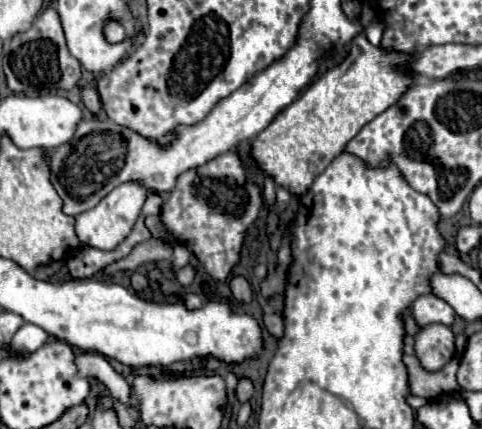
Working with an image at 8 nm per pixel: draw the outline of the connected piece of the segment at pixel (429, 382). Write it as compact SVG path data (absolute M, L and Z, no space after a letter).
M403 352L403 364L407 368L409 374L409 392L413 396L421 396L421 398L435 398L443 392L457 392L459 384L455 380L455 372L459 368L459 360L453 358L447 368L443 368L443 372L423 372L423 368L419 368L419 362L415 360L413 354L405 354Z

